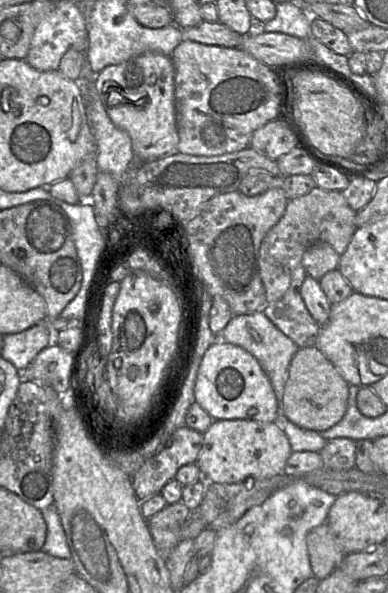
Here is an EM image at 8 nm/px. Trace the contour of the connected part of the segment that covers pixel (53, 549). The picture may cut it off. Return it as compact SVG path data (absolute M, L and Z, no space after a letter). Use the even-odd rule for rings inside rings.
M51 504L41 512L47 526L46 540L41 551L57 558L72 560L71 551L55 504Z

